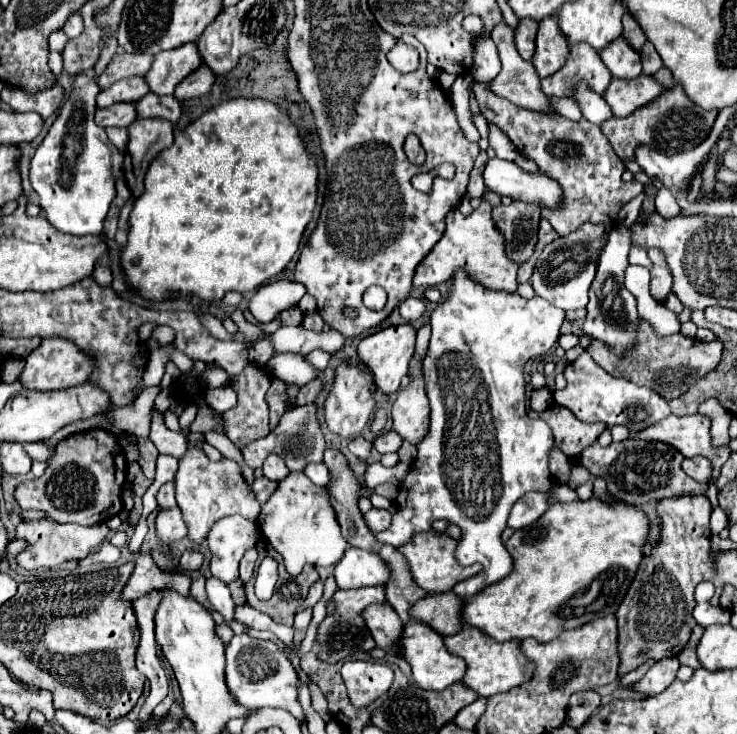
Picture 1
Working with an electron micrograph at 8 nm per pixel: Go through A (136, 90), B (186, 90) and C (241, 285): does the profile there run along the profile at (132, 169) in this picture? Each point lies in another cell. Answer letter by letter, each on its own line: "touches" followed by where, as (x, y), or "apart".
A: apart
B: apart
C: touches (150, 164)

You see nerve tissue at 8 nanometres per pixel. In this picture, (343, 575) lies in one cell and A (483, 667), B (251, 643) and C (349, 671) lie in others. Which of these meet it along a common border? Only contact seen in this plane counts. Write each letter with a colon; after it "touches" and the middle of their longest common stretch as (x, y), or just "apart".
A: apart
B: apart
C: apart

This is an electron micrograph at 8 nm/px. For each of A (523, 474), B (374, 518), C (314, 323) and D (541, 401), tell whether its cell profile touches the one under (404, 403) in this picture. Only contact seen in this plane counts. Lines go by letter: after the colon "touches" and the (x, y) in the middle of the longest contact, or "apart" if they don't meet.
A: touches (423, 384)
B: apart
C: apart
D: apart

